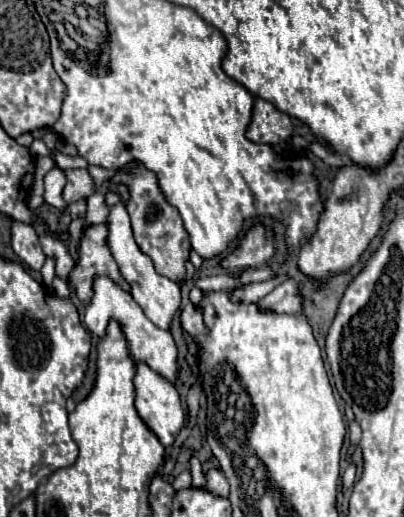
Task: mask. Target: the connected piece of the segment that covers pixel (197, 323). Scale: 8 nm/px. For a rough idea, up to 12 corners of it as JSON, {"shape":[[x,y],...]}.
{"shape":[[189,303],[179,321],[189,335],[205,333],[199,309]]}

